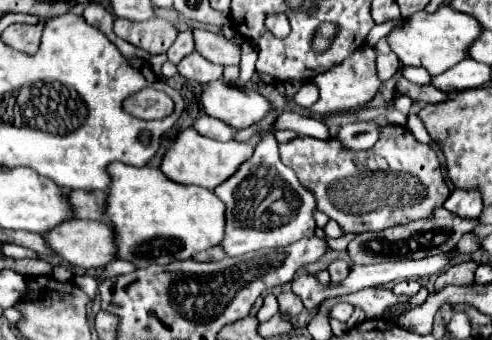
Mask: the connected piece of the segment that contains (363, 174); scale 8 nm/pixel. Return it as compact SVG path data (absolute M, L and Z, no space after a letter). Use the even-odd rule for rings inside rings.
M385 124L379 128L379 140L369 150L347 150L337 138L329 140L317 140L311 136L295 136L293 140L279 144L279 156L281 162L295 170L301 184L307 188L313 188L317 210L325 212L331 220L335 220L345 232L381 232L383 228L391 228L391 224L405 224L411 220L427 218L435 210L435 206L443 204L451 190L447 186L447 180L441 170L441 160L437 152L421 144L411 130L405 126L393 126ZM373 196L395 196L395 202L373 208Z

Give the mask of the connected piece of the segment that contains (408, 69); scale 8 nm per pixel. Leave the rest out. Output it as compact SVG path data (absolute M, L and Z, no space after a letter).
M405 66L403 68L403 76L411 82L417 84L431 84L431 74L425 68L413 68L413 66Z

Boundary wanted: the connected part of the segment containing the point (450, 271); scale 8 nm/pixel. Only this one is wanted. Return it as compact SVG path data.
M457 262L457 264L449 266L449 268L441 274L441 278L437 278L435 290L441 290L441 288L445 288L445 286L449 286L449 284L461 284L461 286L473 284L473 278L471 278L471 272L473 272L473 270L475 270L475 264L473 264L473 262Z

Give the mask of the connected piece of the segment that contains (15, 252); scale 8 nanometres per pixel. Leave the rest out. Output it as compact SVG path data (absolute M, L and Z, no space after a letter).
M1 244L1 254L7 258L39 258L31 250L23 246L15 246L15 244Z

